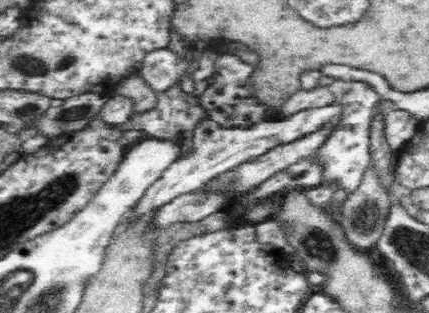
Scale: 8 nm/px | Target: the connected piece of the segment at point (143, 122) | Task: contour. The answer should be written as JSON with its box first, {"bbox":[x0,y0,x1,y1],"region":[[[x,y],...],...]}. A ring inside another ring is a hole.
{"bbox":[128,87,211,160],"region":[[[173,87],[159,96],[159,104],[155,110],[141,114],[128,124],[128,128],[144,130],[150,138],[159,139],[159,141],[177,143],[179,145],[179,152],[175,158],[177,160],[186,157],[196,149],[194,148],[194,136],[198,126],[205,119],[211,119],[209,111],[203,106],[190,106],[189,95],[179,91],[178,87]]]}

